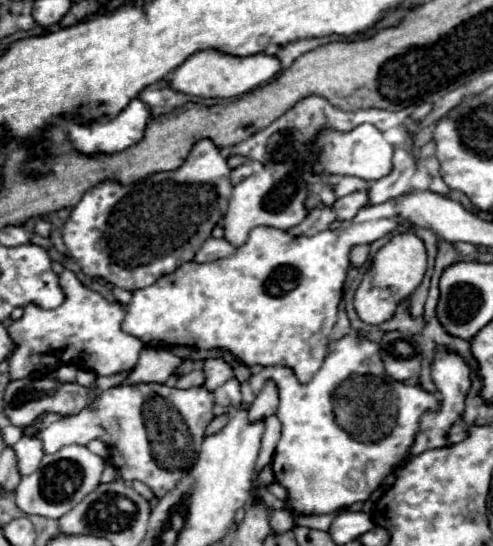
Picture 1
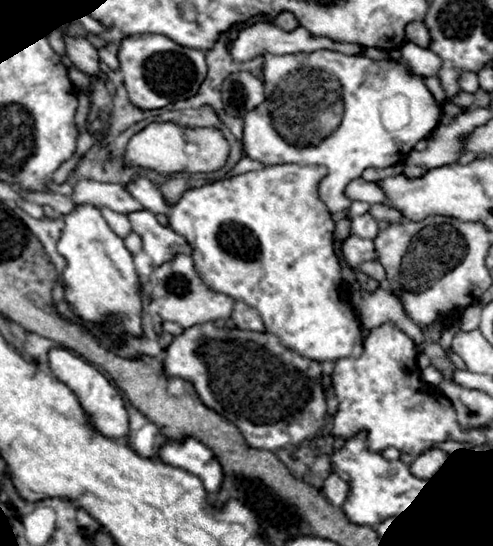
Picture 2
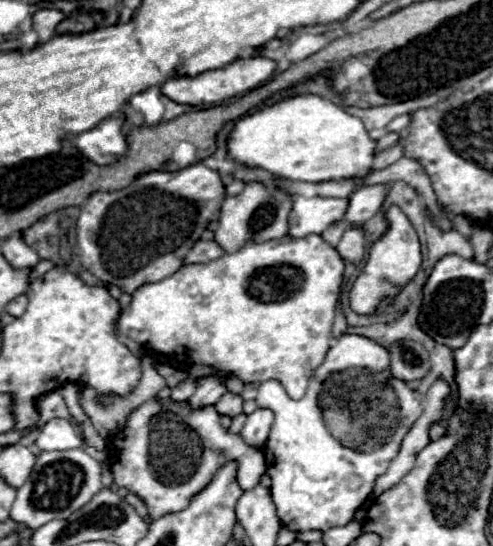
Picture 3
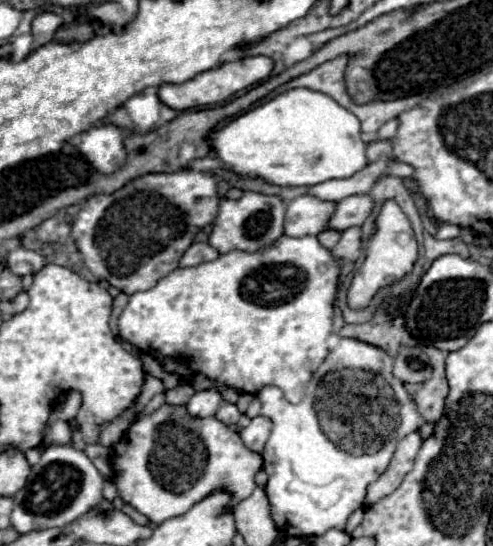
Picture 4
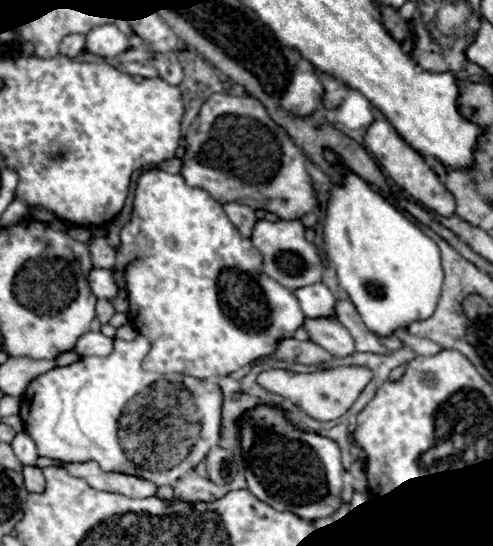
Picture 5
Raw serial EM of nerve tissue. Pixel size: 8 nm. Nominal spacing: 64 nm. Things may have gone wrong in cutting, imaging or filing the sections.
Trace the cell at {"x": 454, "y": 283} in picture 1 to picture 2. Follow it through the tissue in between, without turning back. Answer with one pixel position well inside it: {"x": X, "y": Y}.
{"x": 158, "y": 72}

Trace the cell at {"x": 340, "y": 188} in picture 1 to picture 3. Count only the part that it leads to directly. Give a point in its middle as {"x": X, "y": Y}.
{"x": 410, "y": 171}

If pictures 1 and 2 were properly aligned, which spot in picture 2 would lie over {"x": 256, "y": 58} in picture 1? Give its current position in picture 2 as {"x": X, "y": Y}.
{"x": 55, "y": 371}

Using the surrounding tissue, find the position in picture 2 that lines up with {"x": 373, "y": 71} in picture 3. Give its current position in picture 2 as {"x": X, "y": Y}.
{"x": 8, "y": 263}

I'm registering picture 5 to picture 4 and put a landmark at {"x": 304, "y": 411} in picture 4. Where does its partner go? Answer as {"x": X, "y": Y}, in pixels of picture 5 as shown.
{"x": 141, "y": 379}

